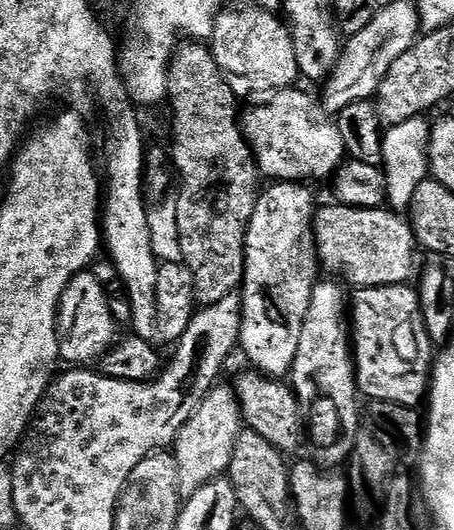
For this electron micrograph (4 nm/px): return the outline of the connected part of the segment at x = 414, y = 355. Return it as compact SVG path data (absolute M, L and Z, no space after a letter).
M412 285L404 286L366 286L356 291L357 299L351 302L351 338L355 343L355 365L357 388L362 395L366 394L366 399L375 401L390 401L391 404L399 404L409 407L420 407L420 402L426 401L427 395L431 390L431 371L435 366L435 347L428 336L428 330L425 327L424 314L421 311L421 300L418 291Z

